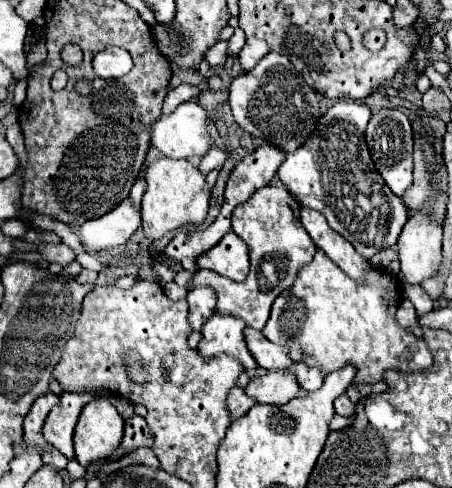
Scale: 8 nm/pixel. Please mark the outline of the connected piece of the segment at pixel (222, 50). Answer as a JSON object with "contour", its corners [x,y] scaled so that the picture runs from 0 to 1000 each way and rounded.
{"contour":[[[502,84],[480,86],[458,105],[454,121],[467,135],[496,131],[502,121]]]}

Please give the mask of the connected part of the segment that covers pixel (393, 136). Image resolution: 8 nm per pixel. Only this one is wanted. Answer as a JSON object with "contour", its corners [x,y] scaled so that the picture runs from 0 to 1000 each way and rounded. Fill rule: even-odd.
{"contour":[[[838,223],[821,236],[821,248],[808,264],[808,289],[821,305],[825,334],[861,387],[887,404],[892,391],[900,391],[914,375],[909,350],[914,350],[914,277],[909,277],[909,252],[900,236],[883,223]]]}

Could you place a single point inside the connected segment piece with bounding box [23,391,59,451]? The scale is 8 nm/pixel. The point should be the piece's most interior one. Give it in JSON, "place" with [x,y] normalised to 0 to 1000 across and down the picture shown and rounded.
{"place":[75,863]}

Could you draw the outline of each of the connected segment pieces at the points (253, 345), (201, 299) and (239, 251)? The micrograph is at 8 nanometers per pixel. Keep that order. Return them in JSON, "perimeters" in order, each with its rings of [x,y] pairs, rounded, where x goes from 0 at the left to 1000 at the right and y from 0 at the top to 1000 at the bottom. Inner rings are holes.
{"perimeters":[[[[546,670],[542,699],[546,699],[555,727],[582,756],[631,756],[631,752],[648,748],[648,740],[639,732],[639,711],[600,703],[577,678]]],[[[467,588],[423,592],[414,605],[414,617],[418,617],[418,662],[427,678],[445,678],[449,662],[476,637],[476,596]]],[[[507,473],[471,510],[436,531],[445,551],[480,555],[515,576],[542,576],[551,559],[551,510],[515,473]]]]}

